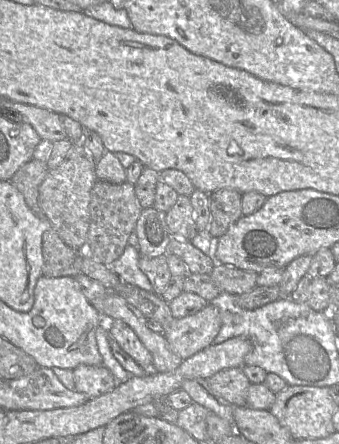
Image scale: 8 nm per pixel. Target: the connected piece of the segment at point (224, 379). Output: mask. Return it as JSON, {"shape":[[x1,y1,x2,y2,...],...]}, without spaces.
{"shape":[[242,368,221,370,207,380,210,388,223,399,236,407,246,405,247,394,252,384]]}

